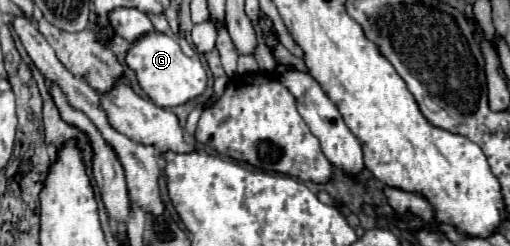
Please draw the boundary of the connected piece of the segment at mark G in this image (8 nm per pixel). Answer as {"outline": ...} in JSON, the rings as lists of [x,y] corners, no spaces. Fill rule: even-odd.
{"outline":[[[160,31],[144,33],[134,41],[126,51],[126,65],[136,73],[136,79],[142,91],[158,105],[158,107],[176,107],[182,105],[206,89],[206,71],[198,59],[190,59],[182,53],[178,41]]]}

